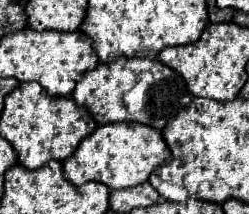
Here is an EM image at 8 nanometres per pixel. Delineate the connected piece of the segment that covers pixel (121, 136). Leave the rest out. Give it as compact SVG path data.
M109 123L99 125L77 151L63 161L65 179L73 185L83 185L87 181L105 183L109 189L127 189L137 183L145 183L153 169L169 159L169 147L161 139L161 131L141 123Z

